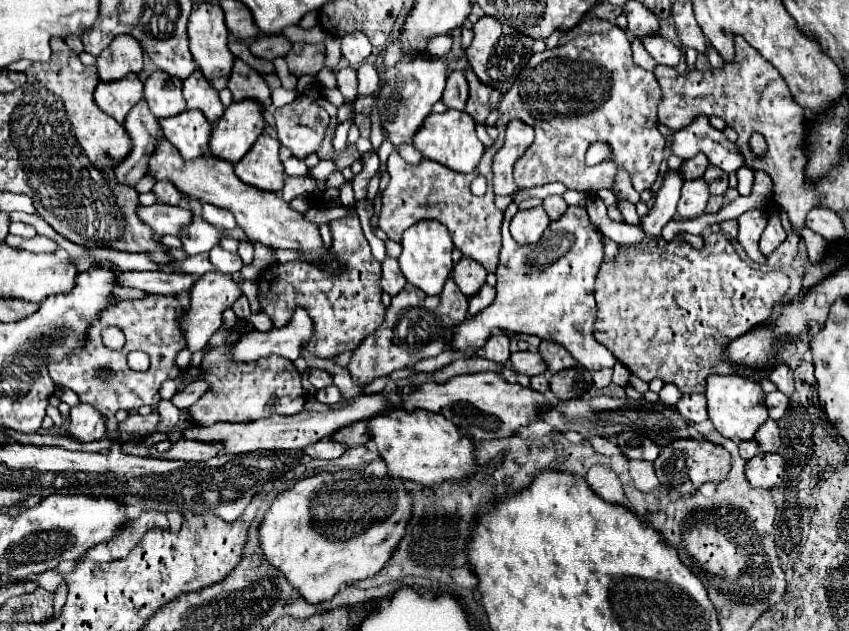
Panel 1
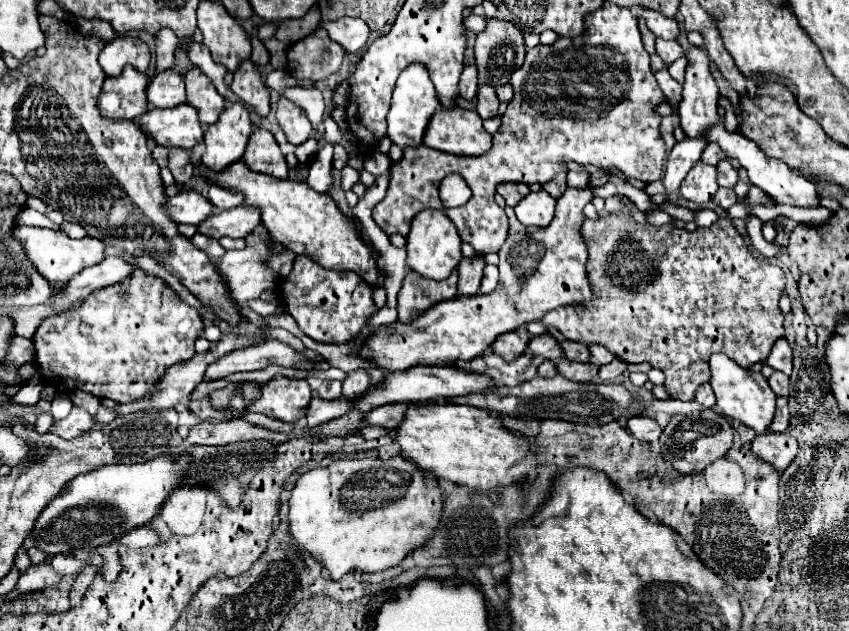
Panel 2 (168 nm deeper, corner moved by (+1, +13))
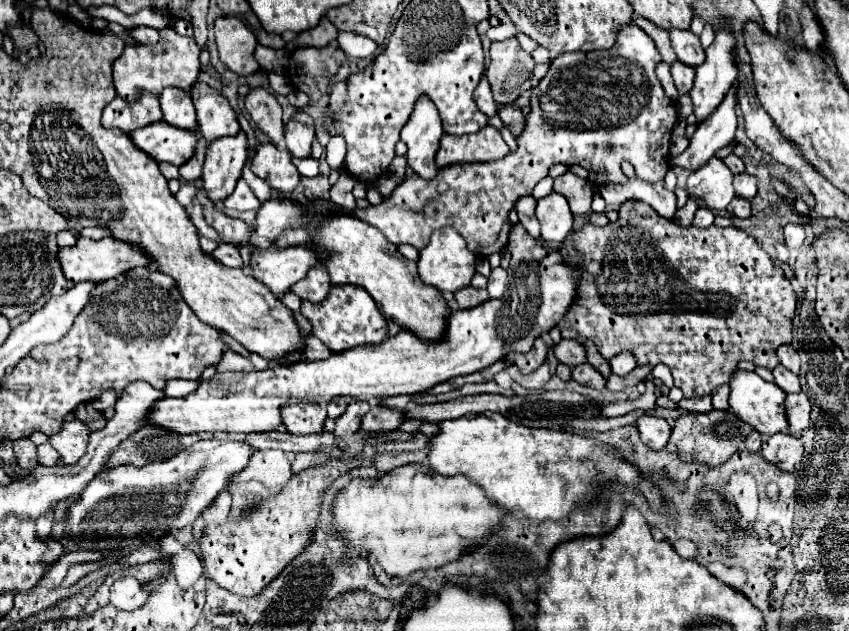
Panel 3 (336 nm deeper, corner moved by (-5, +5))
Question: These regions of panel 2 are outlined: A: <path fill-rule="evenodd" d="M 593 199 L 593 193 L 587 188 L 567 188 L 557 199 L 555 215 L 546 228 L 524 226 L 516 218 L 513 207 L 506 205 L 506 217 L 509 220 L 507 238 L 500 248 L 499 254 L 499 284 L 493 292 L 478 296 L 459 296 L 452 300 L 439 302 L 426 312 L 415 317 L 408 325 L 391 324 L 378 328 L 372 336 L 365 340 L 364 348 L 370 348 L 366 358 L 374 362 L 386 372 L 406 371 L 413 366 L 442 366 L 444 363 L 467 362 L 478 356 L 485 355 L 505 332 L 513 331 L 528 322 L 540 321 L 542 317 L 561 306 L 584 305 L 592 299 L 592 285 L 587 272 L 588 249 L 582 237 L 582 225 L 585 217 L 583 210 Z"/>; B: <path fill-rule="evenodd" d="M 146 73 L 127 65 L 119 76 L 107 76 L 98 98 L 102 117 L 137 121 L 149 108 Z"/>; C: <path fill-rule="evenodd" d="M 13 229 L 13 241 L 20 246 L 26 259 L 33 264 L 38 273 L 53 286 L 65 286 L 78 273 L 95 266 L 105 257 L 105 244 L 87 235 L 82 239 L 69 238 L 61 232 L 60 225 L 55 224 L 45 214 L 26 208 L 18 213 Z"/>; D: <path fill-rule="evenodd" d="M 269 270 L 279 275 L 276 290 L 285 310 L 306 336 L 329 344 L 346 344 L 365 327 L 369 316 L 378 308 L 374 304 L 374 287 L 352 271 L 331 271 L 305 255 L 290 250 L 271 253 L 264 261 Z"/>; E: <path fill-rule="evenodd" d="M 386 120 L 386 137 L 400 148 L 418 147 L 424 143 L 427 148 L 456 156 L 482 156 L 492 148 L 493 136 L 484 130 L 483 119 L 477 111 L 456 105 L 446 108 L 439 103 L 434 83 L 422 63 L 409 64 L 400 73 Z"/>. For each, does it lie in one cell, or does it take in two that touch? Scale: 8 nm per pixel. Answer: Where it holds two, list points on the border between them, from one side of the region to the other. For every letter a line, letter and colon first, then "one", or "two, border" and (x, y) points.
A: one
B: one
C: two, border (15, 226), (43, 226), (59, 231)
D: two, border (296, 254), (288, 274), (279, 277)
E: two, border (441, 105), (425, 125), (424, 134), (421, 137), (423, 142)

